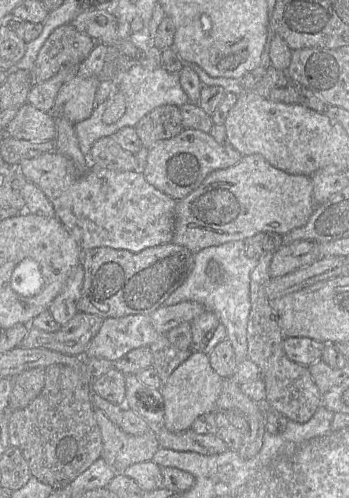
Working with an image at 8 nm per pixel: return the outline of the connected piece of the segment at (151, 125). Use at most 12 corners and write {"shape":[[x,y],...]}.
{"shape":[[163,105],[134,126],[146,149],[184,130],[180,107]]}

